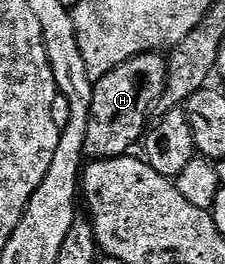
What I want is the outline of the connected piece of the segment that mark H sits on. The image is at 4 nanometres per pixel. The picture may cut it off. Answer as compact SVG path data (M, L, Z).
M159 52L139 53L124 63L118 63L94 85L94 99L90 103L90 127L86 127L84 156L88 159L123 157L132 144L143 138L150 125L148 112L159 102L168 62Z

